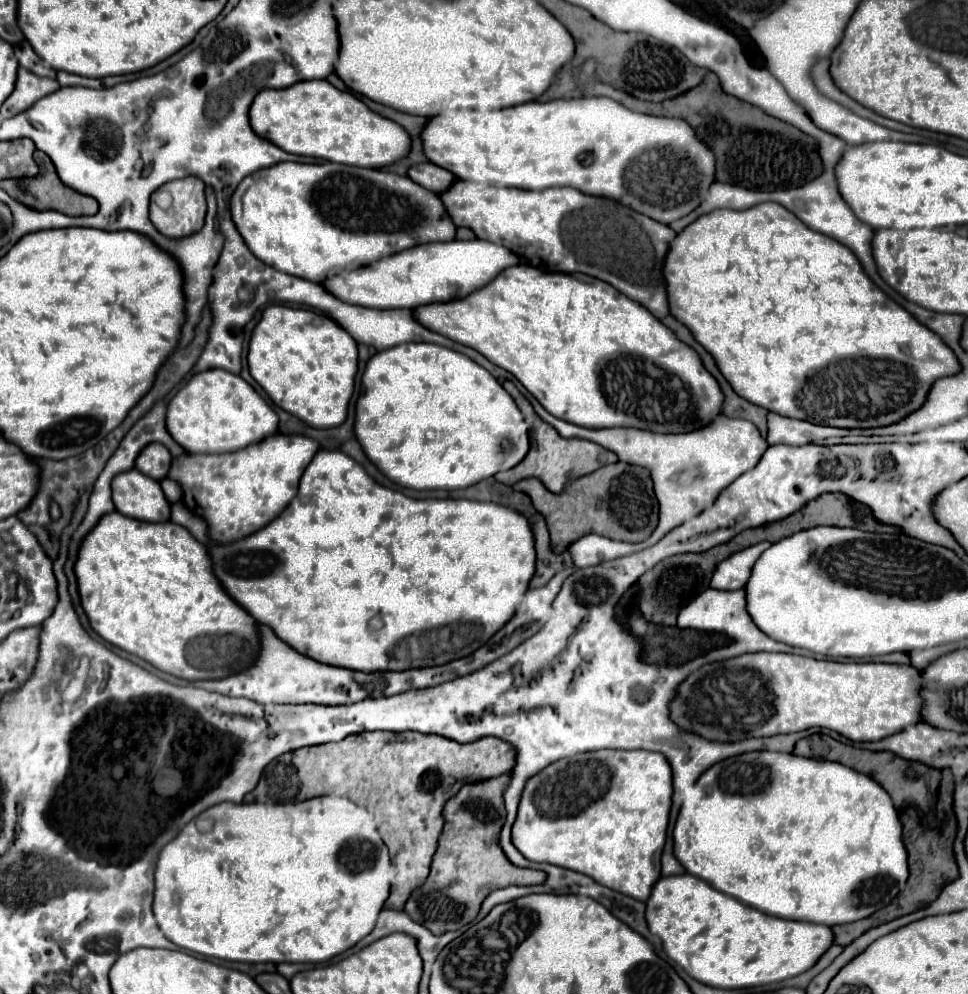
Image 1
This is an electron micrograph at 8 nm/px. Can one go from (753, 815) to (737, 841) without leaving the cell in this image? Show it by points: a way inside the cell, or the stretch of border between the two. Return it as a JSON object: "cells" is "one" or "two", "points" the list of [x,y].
{"cells":"one","points":[[750,829]]}

